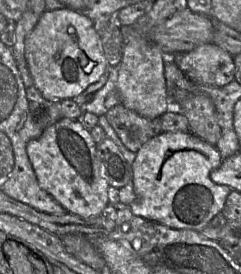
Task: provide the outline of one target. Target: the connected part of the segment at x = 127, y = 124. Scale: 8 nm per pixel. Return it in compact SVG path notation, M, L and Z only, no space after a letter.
M121 103L109 109L105 117L124 146L134 153L147 141L162 132L160 117L145 118Z

